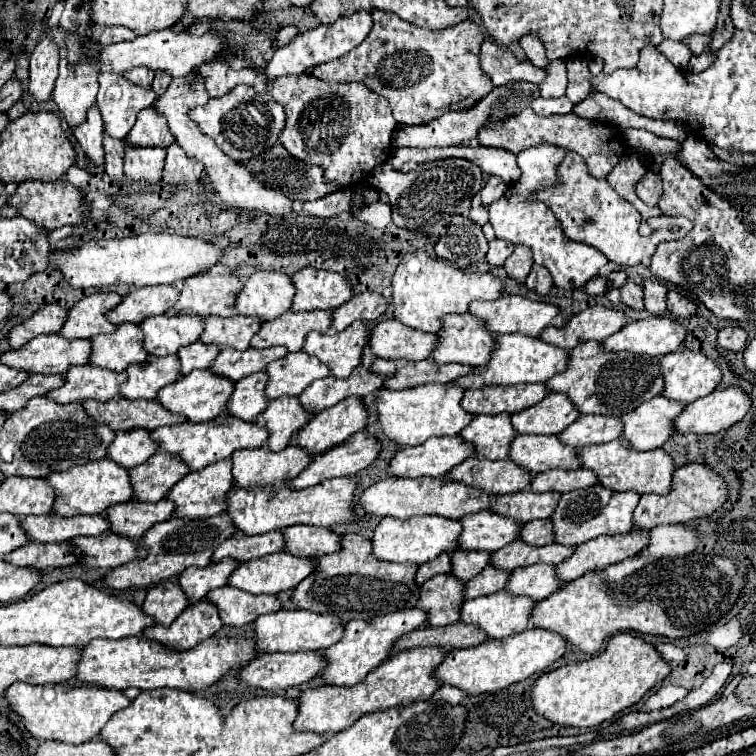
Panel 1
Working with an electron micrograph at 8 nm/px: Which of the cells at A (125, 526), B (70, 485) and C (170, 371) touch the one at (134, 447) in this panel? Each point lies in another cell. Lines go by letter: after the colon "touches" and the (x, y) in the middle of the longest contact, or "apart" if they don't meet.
A: apart
B: touches (118, 462)
C: apart

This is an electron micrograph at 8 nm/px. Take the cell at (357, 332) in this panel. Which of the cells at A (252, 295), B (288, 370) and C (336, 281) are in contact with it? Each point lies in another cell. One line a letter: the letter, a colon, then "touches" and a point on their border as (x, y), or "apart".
A: apart
B: touches (318, 359)
C: apart

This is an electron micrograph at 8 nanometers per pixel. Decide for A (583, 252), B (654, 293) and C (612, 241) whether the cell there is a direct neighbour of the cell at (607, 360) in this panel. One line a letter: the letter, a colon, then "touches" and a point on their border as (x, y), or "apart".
A: apart
B: apart
C: apart

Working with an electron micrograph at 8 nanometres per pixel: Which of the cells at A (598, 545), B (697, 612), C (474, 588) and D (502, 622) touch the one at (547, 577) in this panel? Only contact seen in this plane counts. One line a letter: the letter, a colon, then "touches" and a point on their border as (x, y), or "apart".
A: touches (558, 576)
B: touches (551, 593)
C: touches (507, 580)
D: touches (521, 594)

